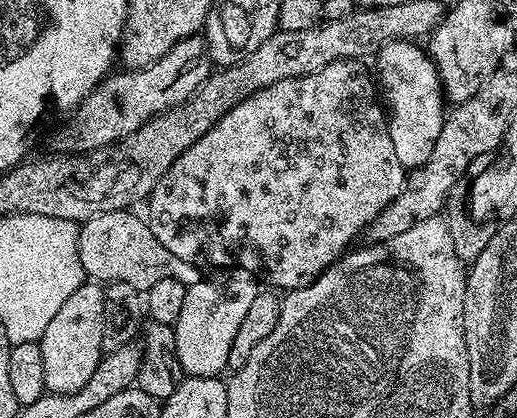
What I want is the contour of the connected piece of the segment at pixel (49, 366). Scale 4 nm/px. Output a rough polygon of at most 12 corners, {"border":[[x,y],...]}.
{"border":[[105,288],[74,289],[38,341],[45,392],[90,381]]}

